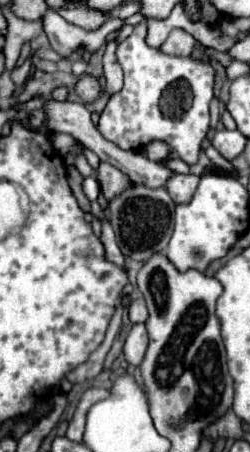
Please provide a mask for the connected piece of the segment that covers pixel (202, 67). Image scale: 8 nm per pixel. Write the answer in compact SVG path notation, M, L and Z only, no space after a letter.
M141 20L133 28L133 34L117 46L116 57L125 72L125 86L121 92L109 98L99 120L99 132L123 150L139 150L141 146L153 140L167 142L173 148L171 158L181 156L181 160L193 164L199 158L201 142L209 130L209 102L213 98L213 66L209 62L201 62L191 56L183 58L163 54L159 48L147 46L145 36L147 36L147 24L145 20Z

